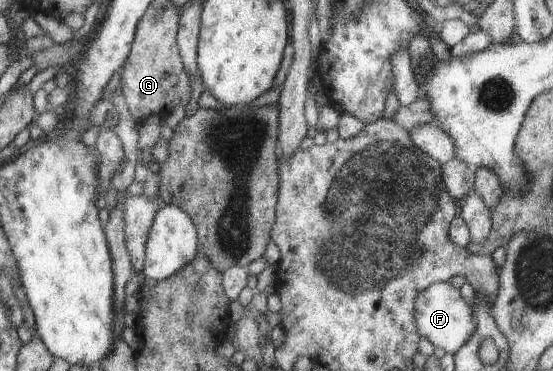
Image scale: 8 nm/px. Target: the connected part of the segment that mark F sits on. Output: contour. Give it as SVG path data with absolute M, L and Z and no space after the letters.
M448 281L433 282L420 290L414 298L414 324L418 330L418 336L424 338L434 347L442 348L445 353L451 355L470 338L474 332L474 318L470 302L466 302L458 293L458 289L450 286Z

